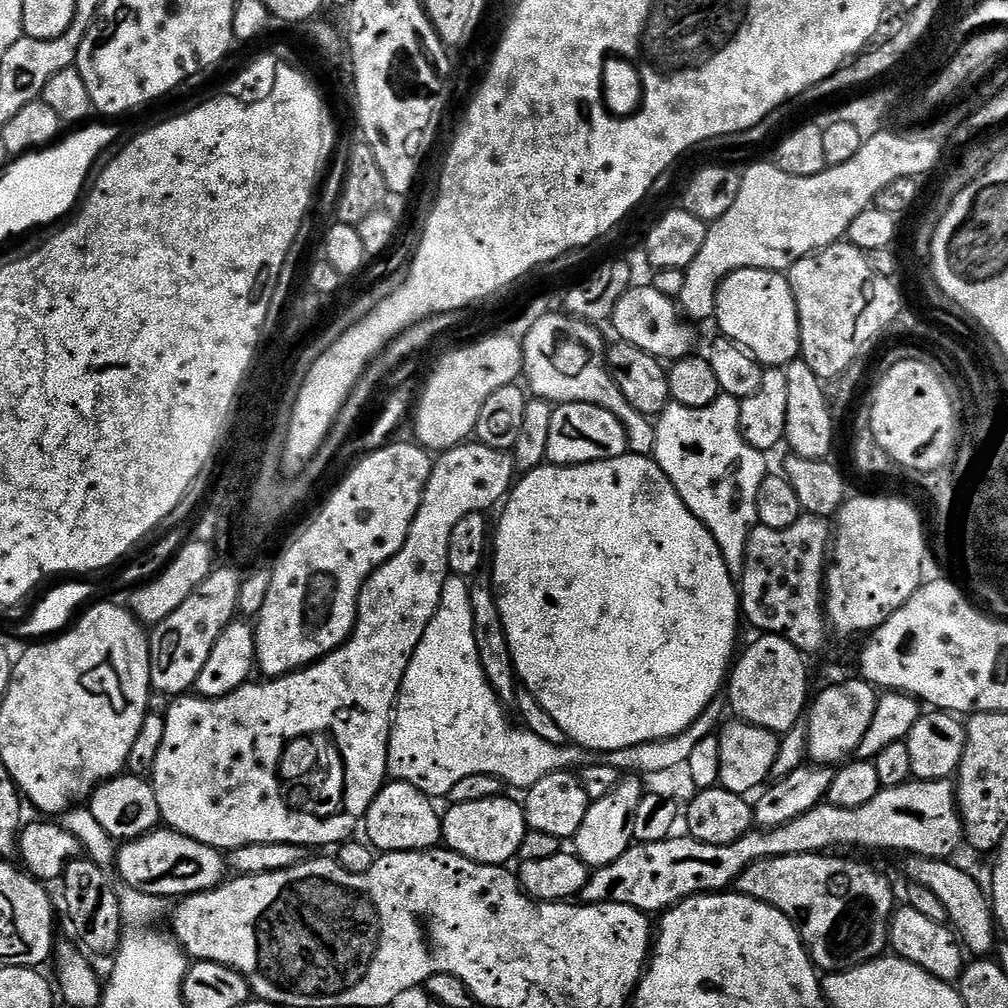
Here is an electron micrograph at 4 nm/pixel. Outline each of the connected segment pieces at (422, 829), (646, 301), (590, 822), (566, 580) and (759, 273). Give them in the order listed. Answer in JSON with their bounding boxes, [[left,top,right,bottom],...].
[[362,780,442,854],[610,284,696,362],[574,778,645,870],[490,454,742,752],[714,268,800,368]]

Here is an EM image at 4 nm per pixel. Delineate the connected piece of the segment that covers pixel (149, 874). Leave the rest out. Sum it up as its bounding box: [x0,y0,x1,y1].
[115,826,226,898]

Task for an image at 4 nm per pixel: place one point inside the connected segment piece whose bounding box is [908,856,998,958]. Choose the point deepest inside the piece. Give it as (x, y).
(968, 905)

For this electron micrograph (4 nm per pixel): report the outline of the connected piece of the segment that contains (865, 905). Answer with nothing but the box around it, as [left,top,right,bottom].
[734,852,898,974]

